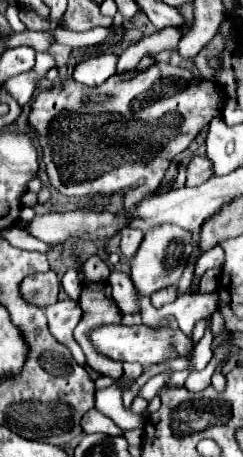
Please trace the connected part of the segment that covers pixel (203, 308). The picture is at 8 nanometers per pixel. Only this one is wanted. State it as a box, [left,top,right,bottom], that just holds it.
[136,291,218,335]

